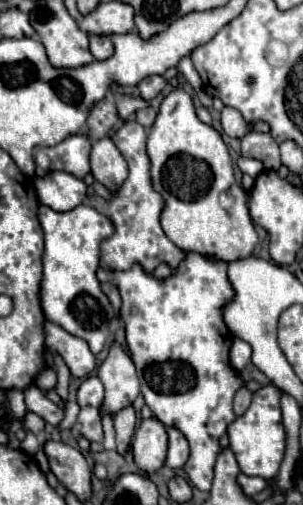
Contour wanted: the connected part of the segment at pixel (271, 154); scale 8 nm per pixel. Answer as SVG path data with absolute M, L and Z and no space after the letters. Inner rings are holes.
M247 133L241 139L241 155L249 159L257 159L265 165L265 169L279 169L279 145L269 133Z

